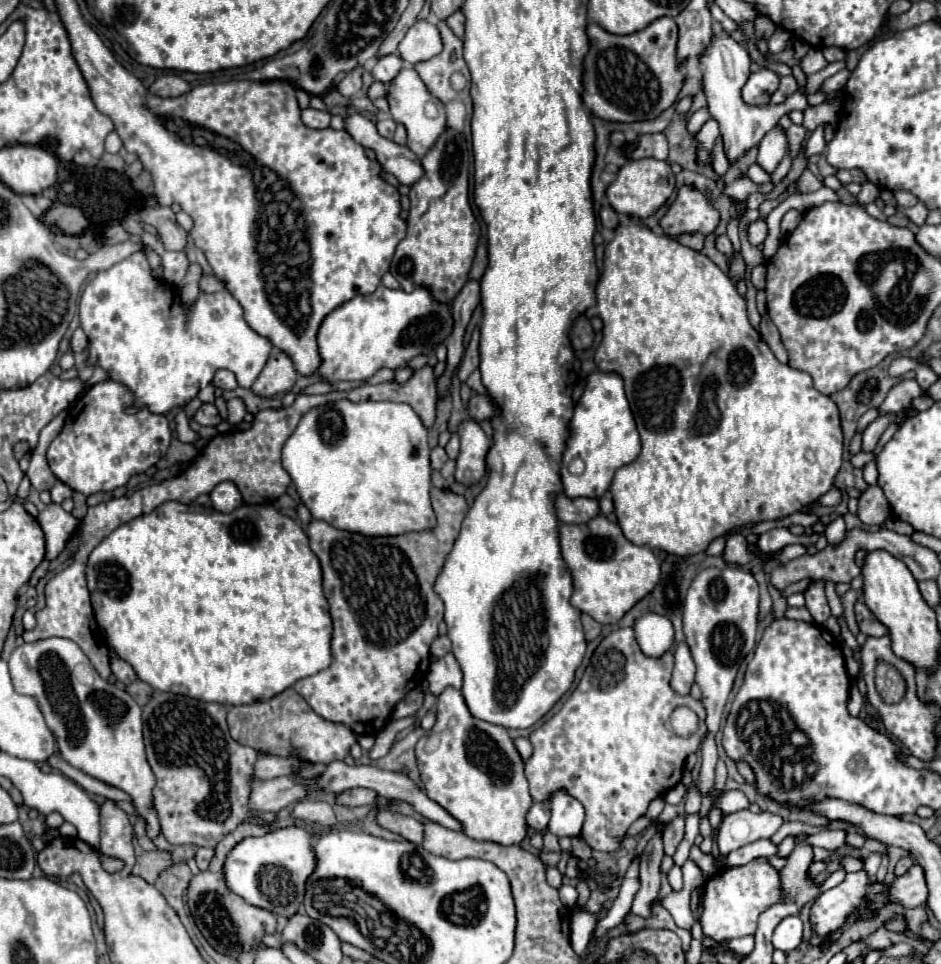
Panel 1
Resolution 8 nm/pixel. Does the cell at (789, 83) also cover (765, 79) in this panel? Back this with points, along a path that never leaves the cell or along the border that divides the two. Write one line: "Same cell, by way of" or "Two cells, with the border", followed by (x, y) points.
Two cells, with the border (768, 104), (770, 98), (772, 97), (772, 94), (778, 89), (780, 77)

